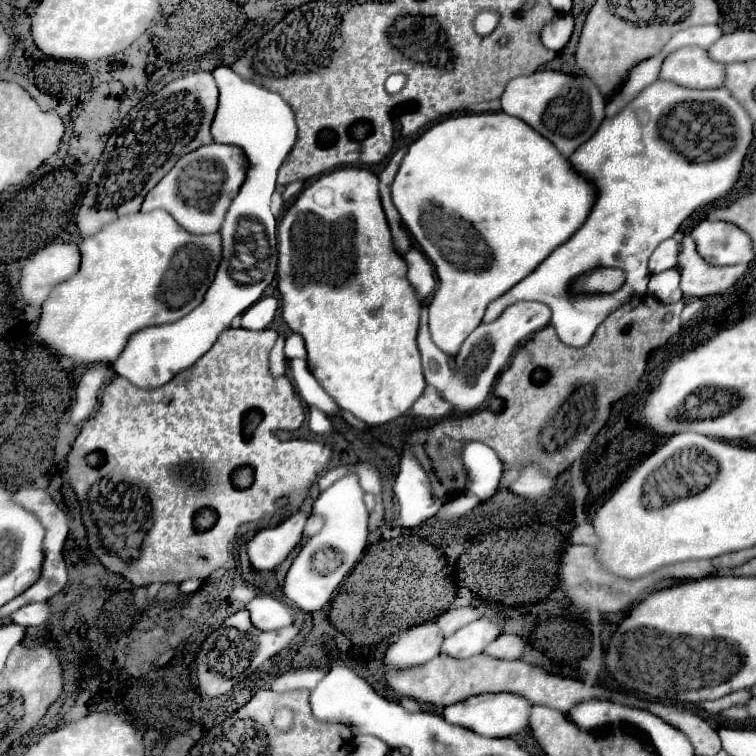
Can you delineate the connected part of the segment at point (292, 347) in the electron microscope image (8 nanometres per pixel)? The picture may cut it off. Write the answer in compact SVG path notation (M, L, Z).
M296 333L288 335L286 337L286 357L292 359L292 357L306 357L306 347L304 347L304 339Z

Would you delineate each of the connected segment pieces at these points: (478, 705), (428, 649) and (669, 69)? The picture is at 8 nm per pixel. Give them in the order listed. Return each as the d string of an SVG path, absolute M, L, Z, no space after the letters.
M482 693L446 707L442 715L448 723L466 727L482 737L512 737L528 729L528 709L532 709L532 705L512 693Z
M422 623L400 633L384 651L384 665L394 671L404 671L428 663L440 653L444 635L434 623Z
M682 47L664 59L660 79L688 89L716 89L724 85L724 69L704 49Z

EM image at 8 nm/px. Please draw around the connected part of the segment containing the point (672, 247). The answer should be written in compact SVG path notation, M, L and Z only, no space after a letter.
M674 239L662 241L650 257L650 273L662 273L674 269L678 261L678 243Z

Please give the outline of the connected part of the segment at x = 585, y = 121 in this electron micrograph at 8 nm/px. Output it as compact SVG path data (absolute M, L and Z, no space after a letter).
M536 71L528 77L512 79L502 97L502 111L522 119L542 137L546 137L564 157L570 157L584 141L588 141L604 119L606 101L588 81L588 77L574 77L560 71Z

